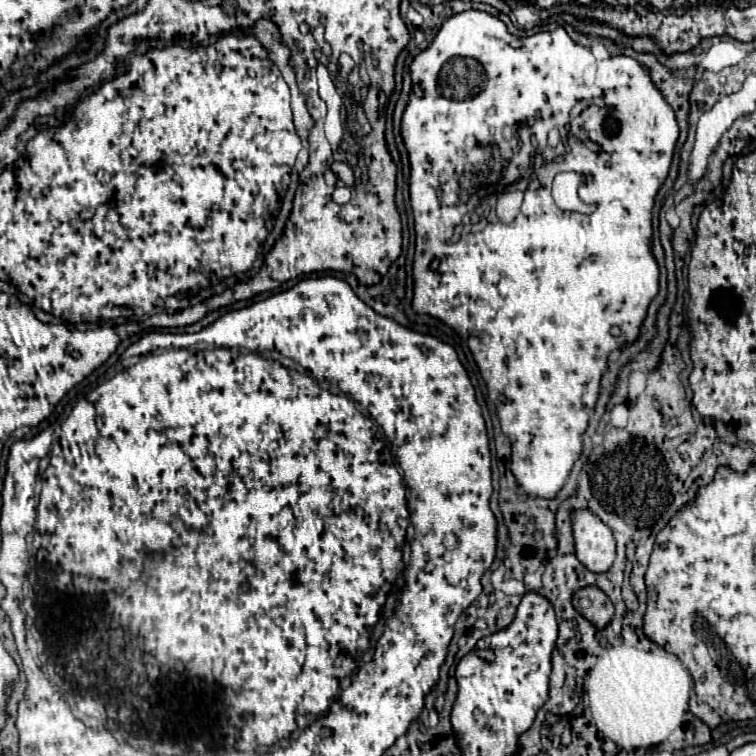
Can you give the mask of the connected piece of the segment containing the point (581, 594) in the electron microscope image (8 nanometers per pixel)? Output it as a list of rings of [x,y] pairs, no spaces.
[[[587,586],[573,596],[575,610],[587,618],[595,628],[605,628],[613,620],[613,602],[595,586]]]

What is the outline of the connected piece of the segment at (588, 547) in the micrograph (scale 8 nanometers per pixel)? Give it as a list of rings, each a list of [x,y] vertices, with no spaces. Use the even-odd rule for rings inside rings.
[[[577,510],[573,514],[573,536],[577,560],[593,574],[607,572],[615,560],[615,540],[593,512]]]

